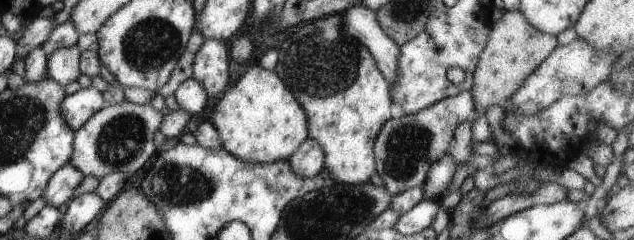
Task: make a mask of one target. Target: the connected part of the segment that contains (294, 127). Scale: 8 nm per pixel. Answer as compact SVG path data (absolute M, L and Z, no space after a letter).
M261 65L246 67L246 72L240 77L235 86L232 86L214 108L210 122L216 126L220 133L221 145L224 150L234 154L236 158L244 162L254 164L272 164L274 161L288 160L308 136L308 117L300 102L296 100L294 92L278 74L274 71L265 70Z

